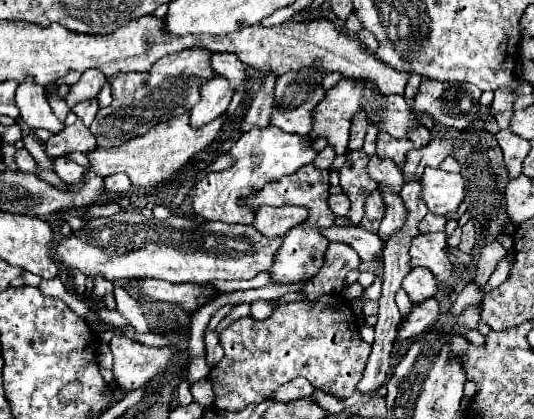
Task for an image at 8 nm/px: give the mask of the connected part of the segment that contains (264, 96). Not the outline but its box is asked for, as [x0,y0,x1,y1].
[240,75,276,133]

